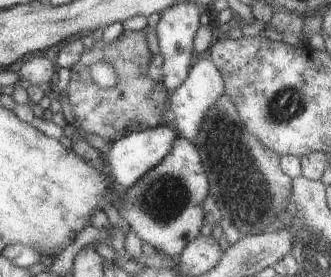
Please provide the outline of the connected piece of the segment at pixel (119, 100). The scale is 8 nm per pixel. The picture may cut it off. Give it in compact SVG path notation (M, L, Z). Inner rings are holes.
M124 29L112 42L104 39L96 41L93 48L83 52L80 62L72 66L66 96L72 105L74 123L79 126L68 127L72 143L76 138L86 138L88 134L97 134L106 142L113 143L128 133L156 128L163 122L162 114L167 111L170 93L161 82L153 80L148 74L153 54L148 47L146 33ZM96 62L108 62L114 68L118 74L118 84L114 88L102 90L96 86L88 70Z

